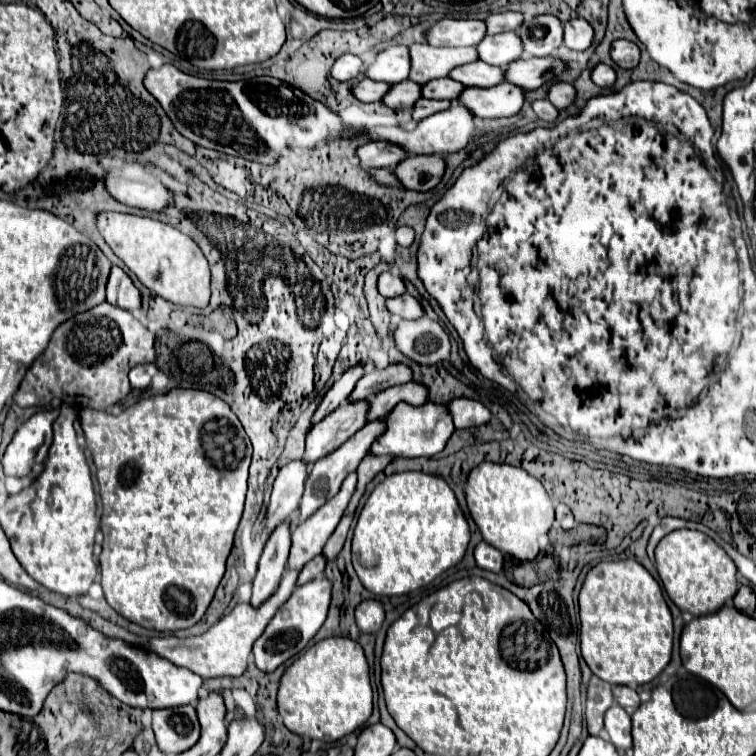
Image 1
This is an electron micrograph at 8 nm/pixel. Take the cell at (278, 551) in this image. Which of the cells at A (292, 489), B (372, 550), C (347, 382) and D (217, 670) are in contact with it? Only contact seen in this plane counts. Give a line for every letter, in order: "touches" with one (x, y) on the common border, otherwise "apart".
A: touches (278, 524)
B: apart
C: apart
D: touches (273, 591)

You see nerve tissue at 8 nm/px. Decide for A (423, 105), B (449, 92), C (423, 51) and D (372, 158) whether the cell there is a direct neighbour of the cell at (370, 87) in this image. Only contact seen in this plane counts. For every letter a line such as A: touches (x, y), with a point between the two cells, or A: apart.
A: apart
B: apart
C: apart
D: apart

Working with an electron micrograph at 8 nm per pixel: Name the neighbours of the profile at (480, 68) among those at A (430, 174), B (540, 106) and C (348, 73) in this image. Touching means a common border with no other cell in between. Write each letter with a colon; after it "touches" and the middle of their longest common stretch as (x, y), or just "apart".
A: apart
B: apart
C: apart

